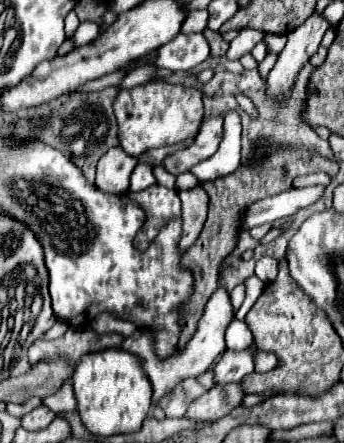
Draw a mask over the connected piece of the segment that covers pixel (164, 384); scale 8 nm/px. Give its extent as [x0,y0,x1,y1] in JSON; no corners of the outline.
[119,287,235,407]

